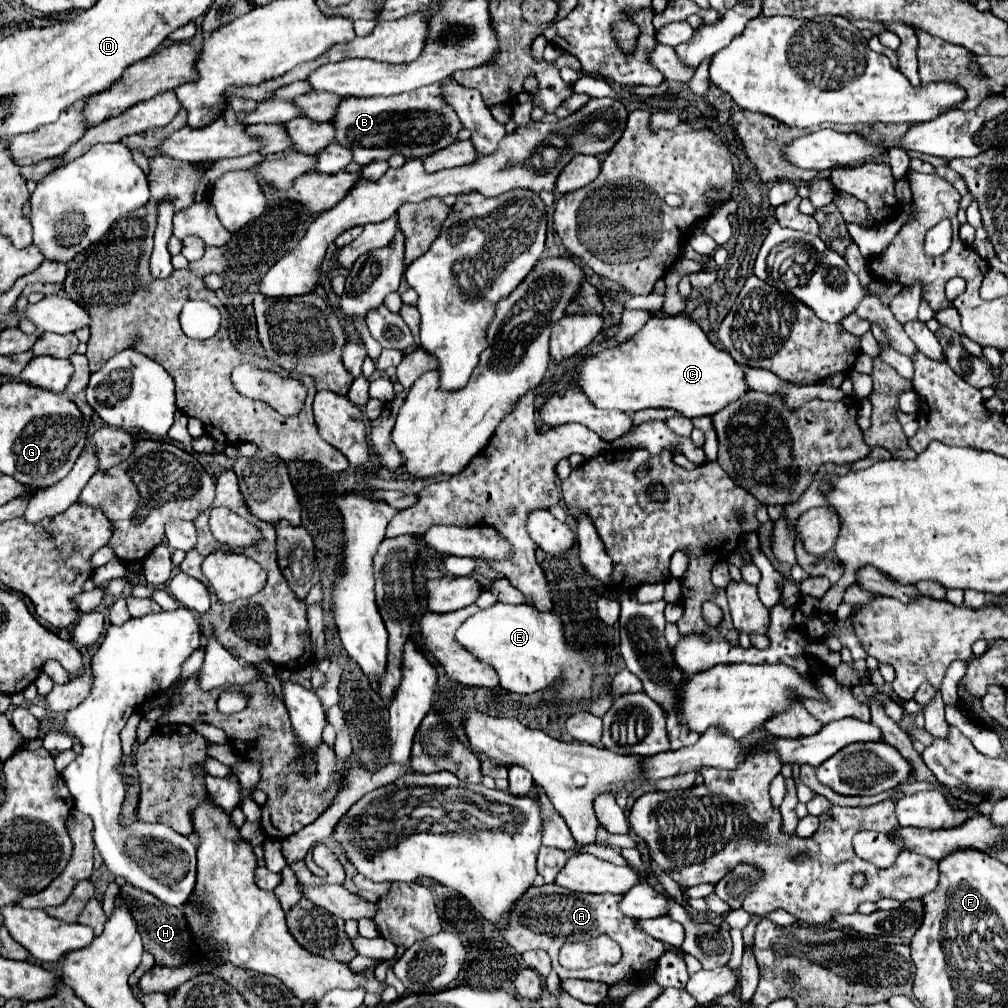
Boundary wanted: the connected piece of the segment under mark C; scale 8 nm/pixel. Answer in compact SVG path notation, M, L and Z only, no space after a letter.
M678 314L676 318L650 318L632 340L596 356L580 356L578 362L580 372L574 374L574 380L596 408L616 408L628 414L644 408L672 408L686 418L714 416L750 390L744 380L744 368L736 364L728 352L718 350L704 330L686 314Z

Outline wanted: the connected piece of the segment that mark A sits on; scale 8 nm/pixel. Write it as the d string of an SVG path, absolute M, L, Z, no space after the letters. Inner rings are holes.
M544 884L540 888L532 886L514 906L512 914L506 916L506 924L510 928L504 930L504 940L516 948L516 952L524 954L534 948L542 948L552 958L552 968L560 976L560 980L566 978L584 978L584 980L598 980L608 986L620 982L620 980L640 980L640 972L648 968L650 962L656 962L666 952L666 946L658 942L656 938L648 936L646 932L640 932L636 928L636 920L630 916L624 916L618 910L620 896L618 894L582 894L572 892L568 888L560 888L558 884ZM598 934L608 934L618 946L622 948L622 958L616 966L600 964L588 970L566 970L558 962L558 952L564 942L578 942L578 940L590 940Z

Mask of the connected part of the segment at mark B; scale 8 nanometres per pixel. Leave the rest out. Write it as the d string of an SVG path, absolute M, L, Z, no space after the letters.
M430 84L414 92L404 92L400 96L370 96L370 98L344 98L336 124L336 142L350 148L354 162L368 164L372 160L388 160L394 154L412 158L426 158L432 152L456 142L462 130L460 118L454 108L446 104L440 84Z

